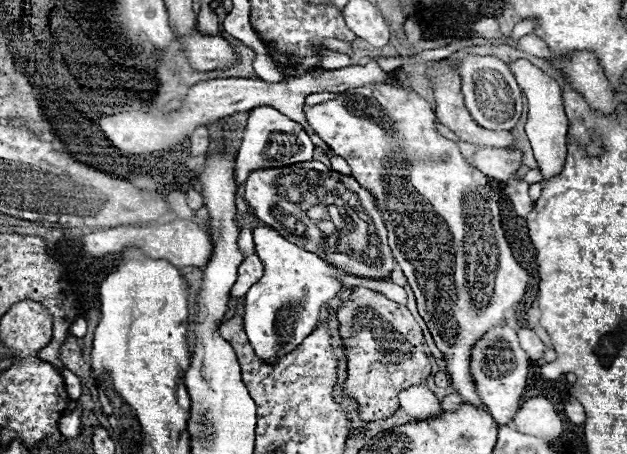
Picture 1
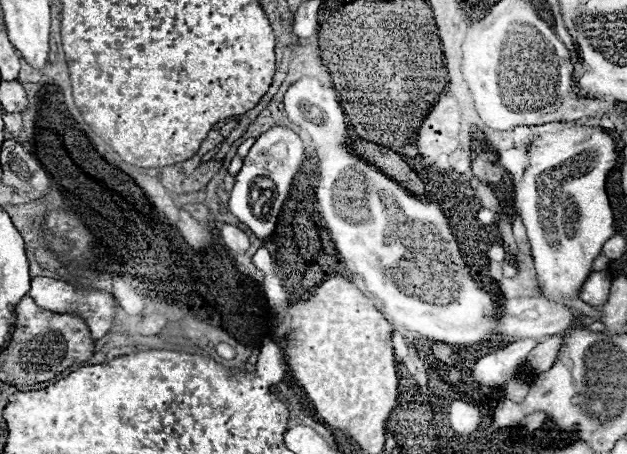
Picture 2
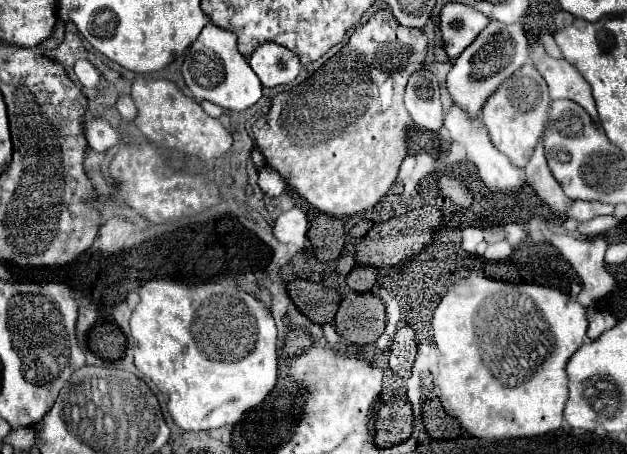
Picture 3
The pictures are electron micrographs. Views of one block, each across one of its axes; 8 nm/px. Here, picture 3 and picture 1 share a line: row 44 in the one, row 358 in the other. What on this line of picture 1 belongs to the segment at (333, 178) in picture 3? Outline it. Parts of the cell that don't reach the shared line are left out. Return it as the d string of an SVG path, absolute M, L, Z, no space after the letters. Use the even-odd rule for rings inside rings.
M354 288L350 298L336 310L340 338L346 352L346 380L342 392L358 404L362 422L384 420L400 410L398 394L406 386L426 382L430 360L424 354L424 336L406 306L390 302L368 288Z

